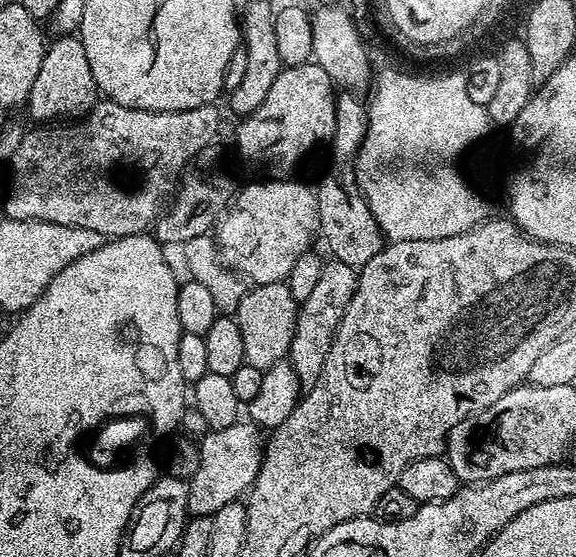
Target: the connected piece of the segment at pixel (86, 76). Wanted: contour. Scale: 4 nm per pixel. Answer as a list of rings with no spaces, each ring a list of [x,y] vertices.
[[[61,35],[52,44],[50,42],[44,52],[41,69],[30,88],[25,107],[35,120],[32,122],[59,123],[69,118],[79,119],[86,116],[98,97],[99,92],[82,41],[75,35]]]

